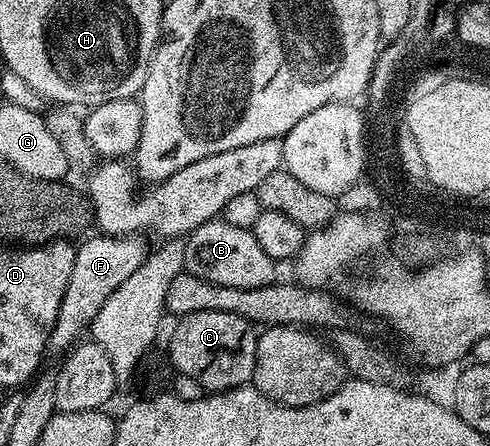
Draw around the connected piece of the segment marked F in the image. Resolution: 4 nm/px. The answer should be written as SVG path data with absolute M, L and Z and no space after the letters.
M89 236L84 239L89 241L81 240L76 245L74 271L70 271L70 283L66 283L66 295L62 295L62 307L58 307L58 319L54 319L54 327L50 331L49 354L63 354L71 350L91 330L92 320L98 311L102 311L102 303L106 303L106 299L110 299L110 295L114 295L114 291L122 287L122 283L126 283L126 279L130 279L130 275L134 275L134 271L138 271L148 258L150 246L144 242L147 240L143 236L95 236Z

